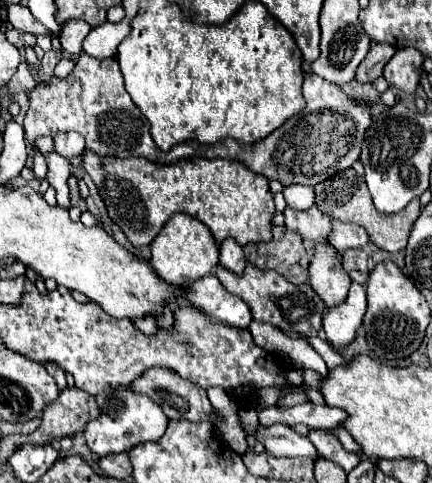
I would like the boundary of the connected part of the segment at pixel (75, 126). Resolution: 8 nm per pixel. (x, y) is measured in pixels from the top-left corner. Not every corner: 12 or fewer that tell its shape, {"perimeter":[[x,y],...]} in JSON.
{"perimeter":[[81,53],[69,77],[28,93],[23,121],[45,179],[41,135],[87,149],[153,157],[147,119],[117,59]]}

